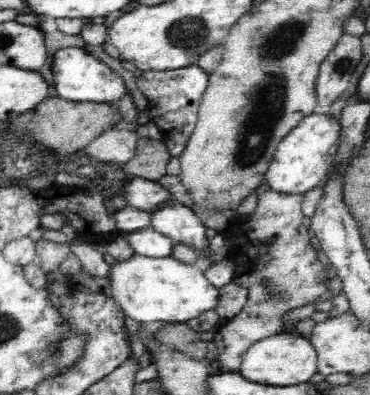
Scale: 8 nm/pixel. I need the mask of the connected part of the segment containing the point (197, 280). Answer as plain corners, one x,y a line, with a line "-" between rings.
135,254
126,261
116,260
110,266
108,279
111,295
122,311
140,323
166,321
168,324
184,324
184,321
200,317
206,311
214,311
220,303
220,290
208,282
204,272
172,256
158,258

